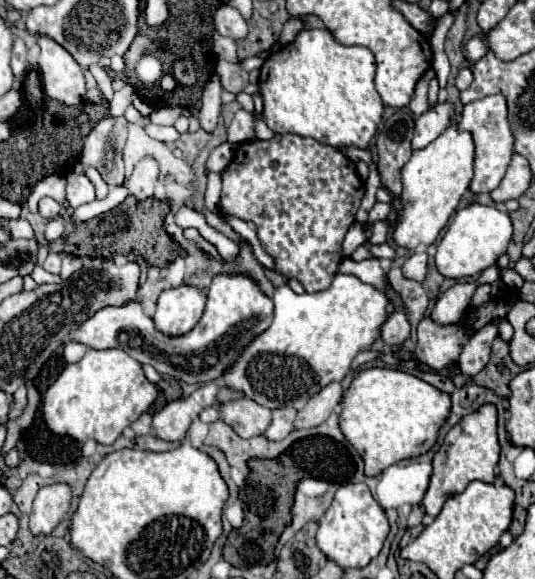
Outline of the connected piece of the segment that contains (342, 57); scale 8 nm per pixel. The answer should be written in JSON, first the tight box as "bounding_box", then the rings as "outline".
{"bounding_box":[258,29,384,149],"outline":[[[304,29],[288,47],[284,47],[280,53],[270,55],[262,65],[258,83],[264,99],[262,117],[274,133],[296,133],[332,147],[368,149],[384,111],[382,99],[374,89],[374,73],[374,55],[366,47],[340,45],[326,29]]]}

